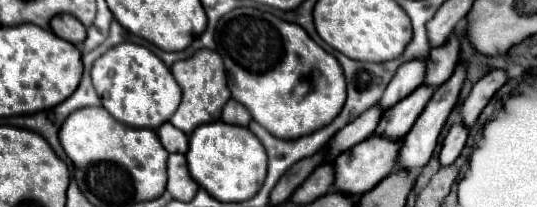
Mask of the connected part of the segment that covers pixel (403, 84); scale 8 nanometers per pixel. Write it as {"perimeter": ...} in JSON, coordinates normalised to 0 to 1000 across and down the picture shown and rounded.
{"perimeter":[[[769,280],[747,309],[739,357],[724,396],[713,473],[706,483],[706,512],[721,531],[736,512],[743,483],[750,483],[754,464],[762,464],[762,444],[769,444],[780,406],[788,406],[791,348],[795,348],[795,280]]]}

